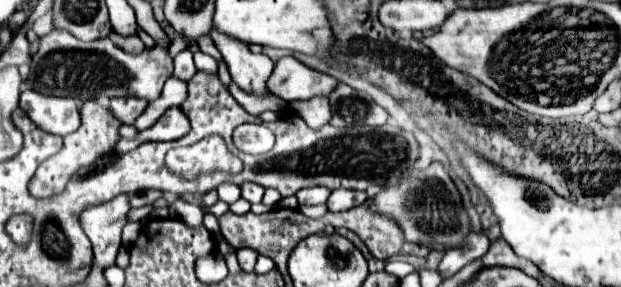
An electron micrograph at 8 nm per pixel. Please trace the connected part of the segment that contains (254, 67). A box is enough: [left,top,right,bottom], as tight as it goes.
[209,29,275,95]

